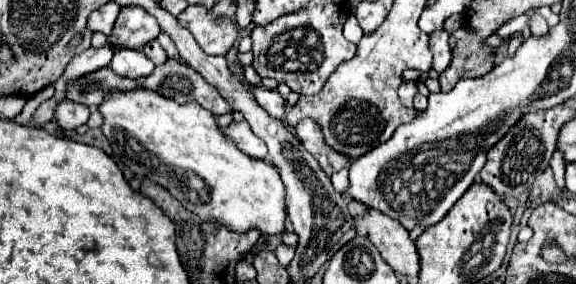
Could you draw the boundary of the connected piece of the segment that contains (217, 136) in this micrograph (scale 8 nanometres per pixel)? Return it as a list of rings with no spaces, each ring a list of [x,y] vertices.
[[[149,89],[137,91],[113,91],[99,105],[103,113],[103,135],[113,145],[113,153],[135,173],[141,177],[149,177],[159,185],[167,187],[169,193],[183,203],[185,209],[197,213],[203,221],[219,221],[229,231],[245,233],[249,229],[259,229],[265,235],[281,235],[285,233],[287,219],[287,203],[285,203],[285,185],[279,177],[275,165],[263,159],[251,159],[227,137],[213,113],[207,113],[203,107],[195,103],[179,105],[173,99],[161,97]]]

